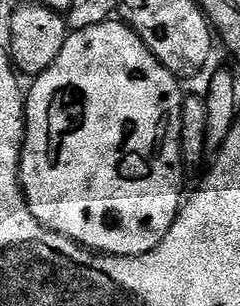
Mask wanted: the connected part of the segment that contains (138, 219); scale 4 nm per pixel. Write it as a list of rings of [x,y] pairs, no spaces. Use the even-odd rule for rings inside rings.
[[[118,18],[101,22],[97,26],[85,26],[85,30],[77,30],[68,35],[65,46],[61,46],[61,54],[57,54],[57,62],[49,66],[40,76],[34,77],[35,84],[25,96],[25,135],[23,151],[19,154],[19,183],[23,185],[23,197],[27,205],[33,210],[33,216],[53,230],[77,242],[83,248],[92,252],[103,252],[106,256],[140,256],[149,254],[169,234],[169,226],[177,218],[179,209],[185,199],[183,192],[183,151],[181,150],[181,110],[185,99],[185,92],[179,89],[180,77],[173,75],[141,42],[141,38],[129,25]]]

